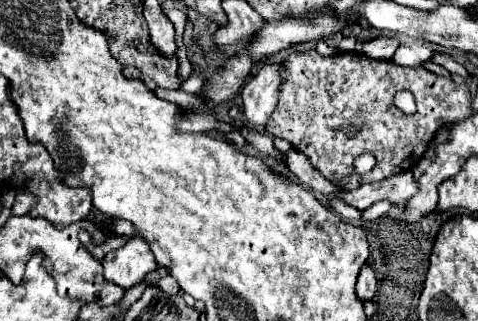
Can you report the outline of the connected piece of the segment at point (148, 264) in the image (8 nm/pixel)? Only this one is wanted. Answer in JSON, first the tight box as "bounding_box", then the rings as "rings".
{"bounding_box":[104,237,158,289],"rings":[[[132,237],[122,249],[110,251],[104,261],[104,275],[110,283],[128,289],[140,283],[148,273],[158,269],[158,263],[150,251],[150,245],[142,237]]]}

